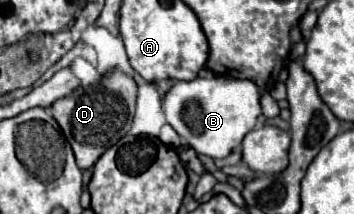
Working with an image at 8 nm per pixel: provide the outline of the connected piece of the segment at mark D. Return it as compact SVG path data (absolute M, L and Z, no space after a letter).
M110 70L102 74L96 84L80 86L50 106L52 116L60 124L66 140L74 150L80 170L92 168L96 160L130 130L136 108L136 92L138 82L132 76L120 70Z

